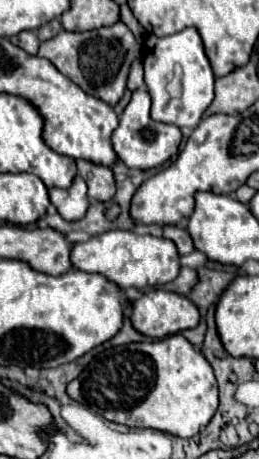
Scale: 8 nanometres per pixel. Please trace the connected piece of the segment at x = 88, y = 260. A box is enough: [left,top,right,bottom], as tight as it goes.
[71,229,179,287]

